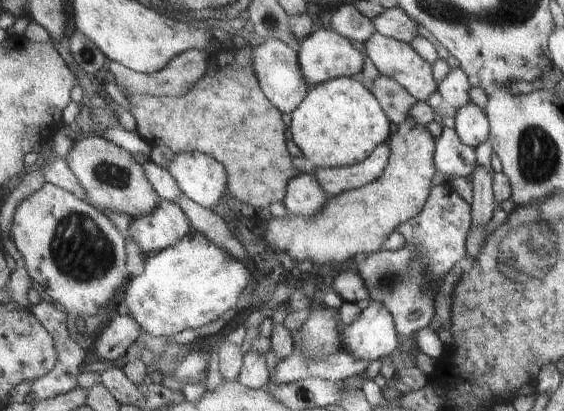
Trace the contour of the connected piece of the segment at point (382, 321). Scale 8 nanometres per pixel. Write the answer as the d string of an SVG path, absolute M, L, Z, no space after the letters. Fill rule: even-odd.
M374 300L363 311L361 319L345 327L345 331L343 331L343 350L355 355L357 359L365 359L371 363L391 357L399 349L399 345L402 344L400 342L404 342L404 338L398 331L397 321L395 321L393 313L387 309L387 305Z

